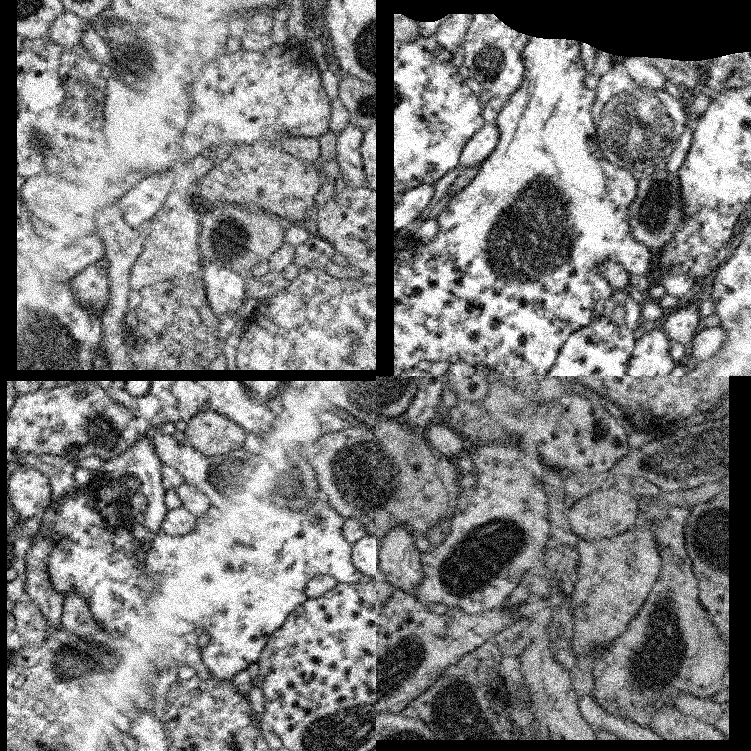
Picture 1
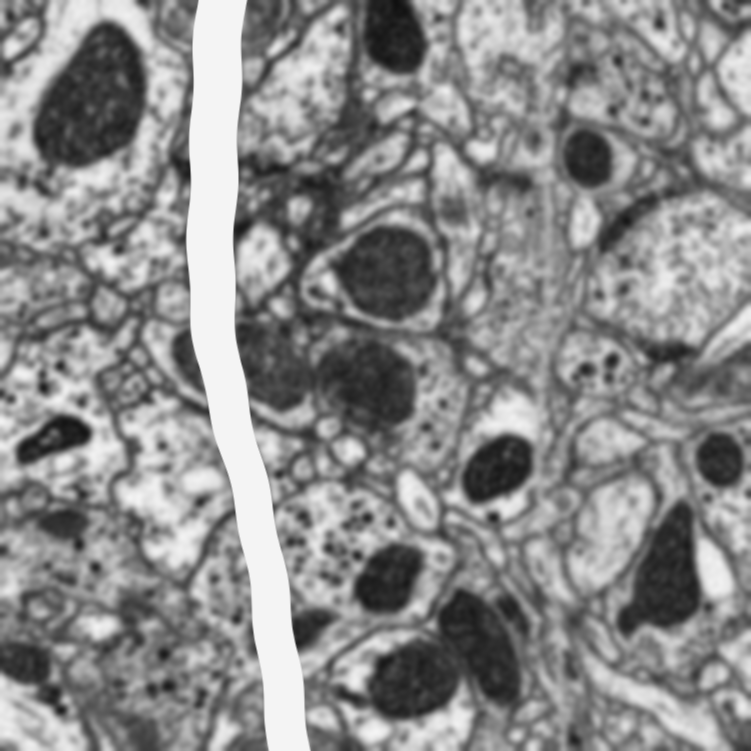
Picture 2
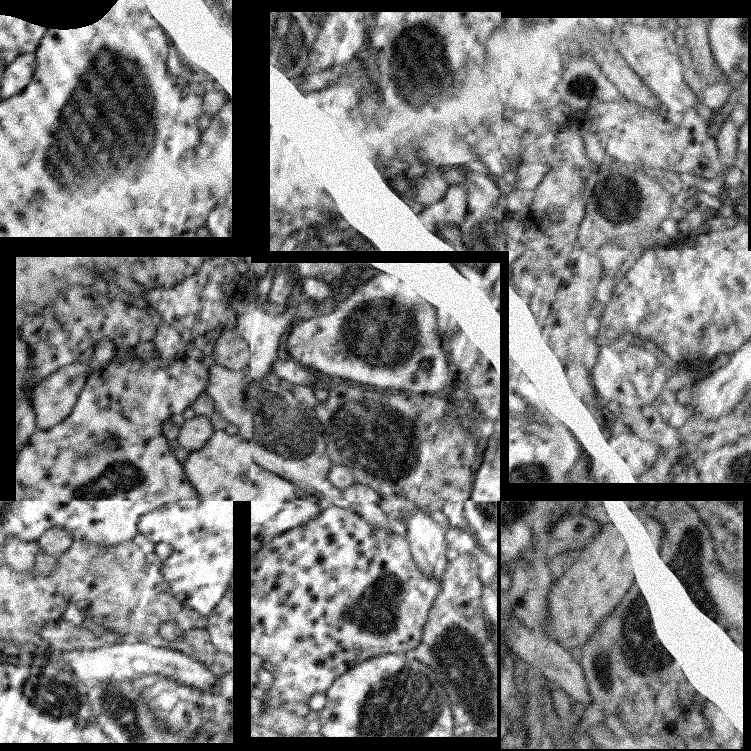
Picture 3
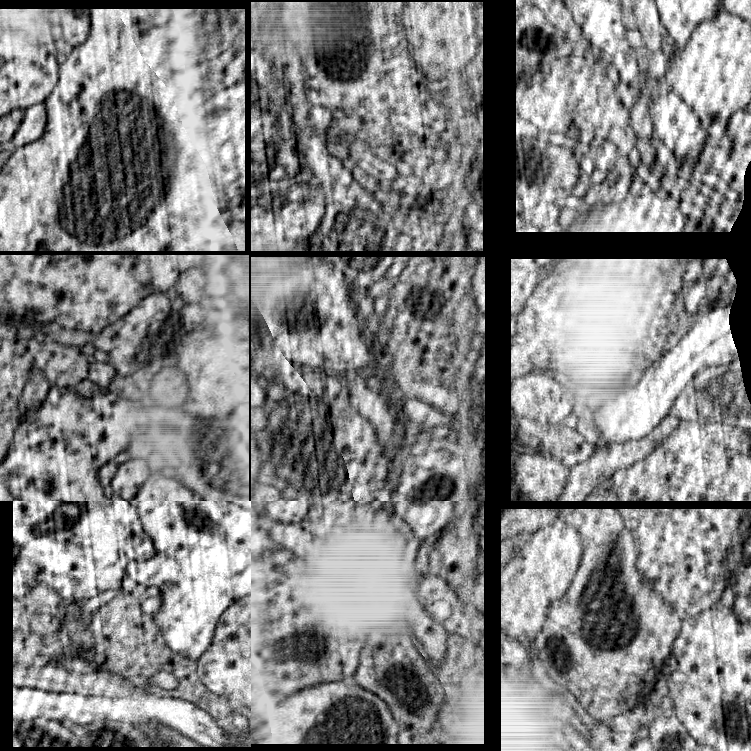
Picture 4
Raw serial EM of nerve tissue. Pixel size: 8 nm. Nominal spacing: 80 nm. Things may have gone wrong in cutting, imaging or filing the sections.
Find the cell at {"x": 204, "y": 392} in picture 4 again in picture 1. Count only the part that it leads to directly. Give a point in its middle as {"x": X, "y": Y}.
{"x": 647, "y": 372}

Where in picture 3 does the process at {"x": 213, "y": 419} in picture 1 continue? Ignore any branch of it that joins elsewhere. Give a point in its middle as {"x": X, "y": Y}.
{"x": 232, "y": 352}

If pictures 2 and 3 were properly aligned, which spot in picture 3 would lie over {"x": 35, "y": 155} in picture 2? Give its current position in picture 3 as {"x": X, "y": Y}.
{"x": 46, "y": 184}

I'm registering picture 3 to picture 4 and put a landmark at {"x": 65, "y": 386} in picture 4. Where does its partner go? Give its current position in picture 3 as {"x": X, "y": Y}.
{"x": 133, "y": 341}

